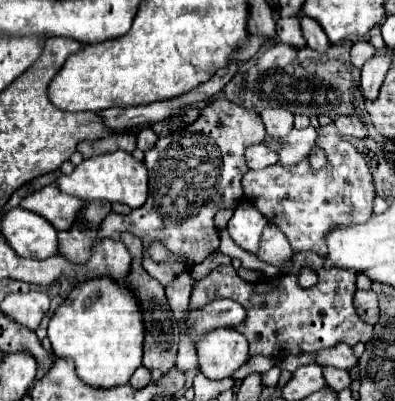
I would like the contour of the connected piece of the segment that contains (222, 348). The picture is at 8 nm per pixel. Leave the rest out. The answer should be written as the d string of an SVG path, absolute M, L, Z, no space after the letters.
M216 328L196 344L200 372L210 380L228 378L248 360L248 342L234 328Z

